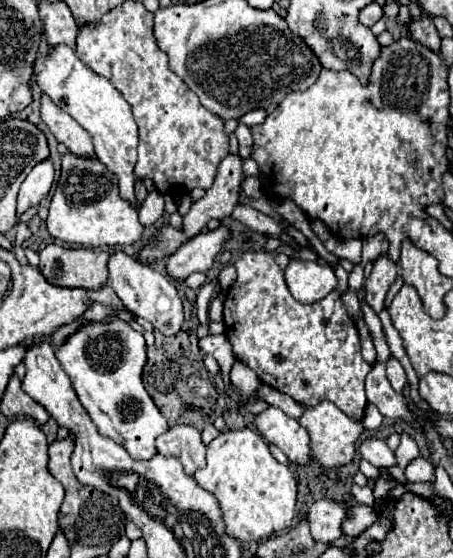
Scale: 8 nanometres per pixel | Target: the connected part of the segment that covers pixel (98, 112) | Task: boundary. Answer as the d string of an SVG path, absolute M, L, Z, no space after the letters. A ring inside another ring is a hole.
M57 44L47 50L47 56L33 62L33 80L37 86L67 114L71 114L81 128L85 128L95 146L97 158L119 176L119 190L123 198L135 204L135 178L133 178L133 166L137 162L137 124L133 120L133 112L129 102L121 96L117 88L111 86L107 78L101 78L91 68L87 68L77 56L75 50Z

